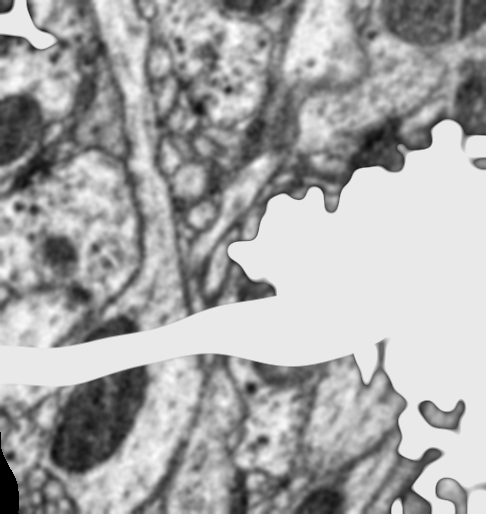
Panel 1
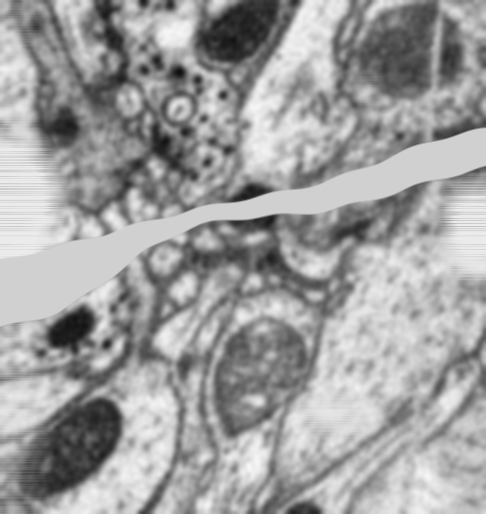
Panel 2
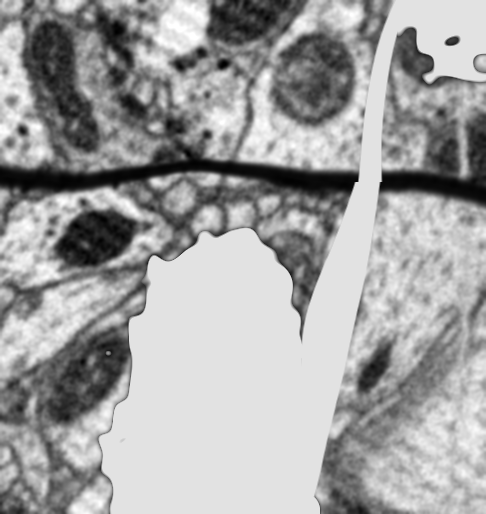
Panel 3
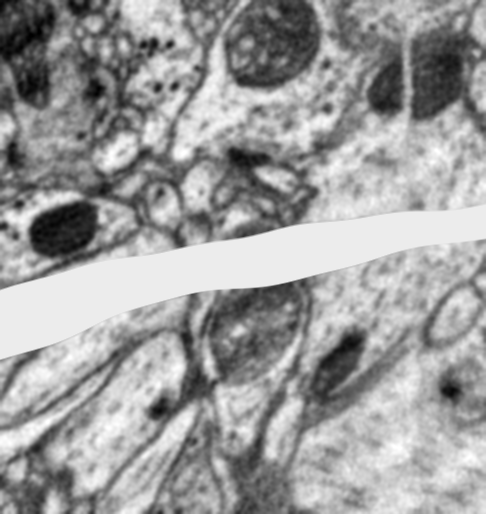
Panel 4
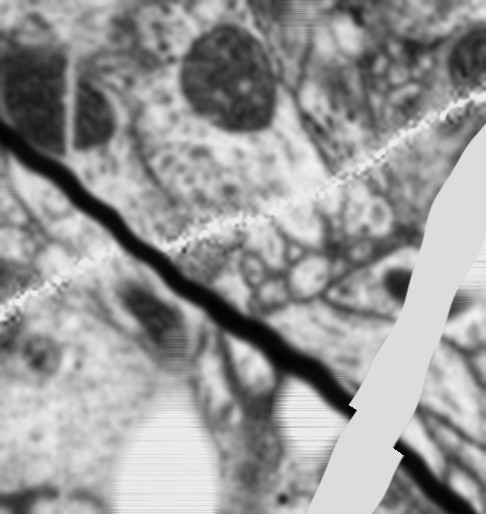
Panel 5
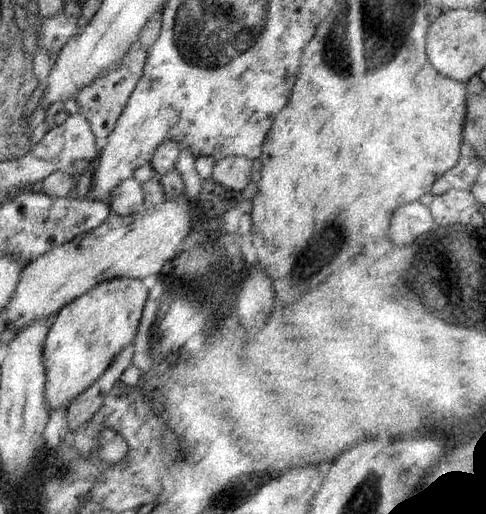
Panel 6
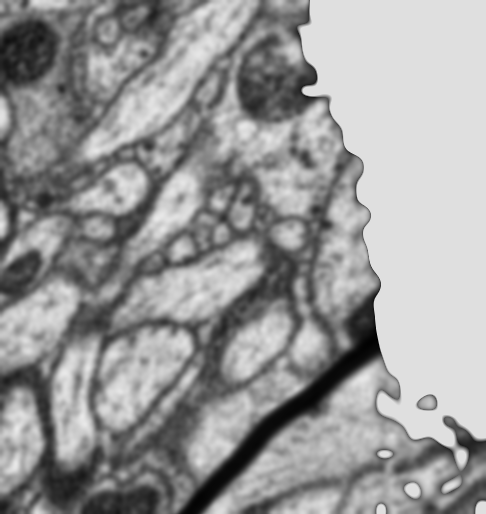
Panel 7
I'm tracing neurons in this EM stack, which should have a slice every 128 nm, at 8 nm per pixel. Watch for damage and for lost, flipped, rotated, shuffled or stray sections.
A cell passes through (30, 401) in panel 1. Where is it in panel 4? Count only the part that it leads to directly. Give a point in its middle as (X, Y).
(53, 371)

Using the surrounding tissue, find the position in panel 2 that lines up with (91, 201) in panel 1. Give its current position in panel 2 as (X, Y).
(79, 309)

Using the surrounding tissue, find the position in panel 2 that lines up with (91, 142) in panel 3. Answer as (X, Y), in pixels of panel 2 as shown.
(70, 130)

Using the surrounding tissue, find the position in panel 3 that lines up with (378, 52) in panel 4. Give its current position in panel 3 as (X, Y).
(434, 116)

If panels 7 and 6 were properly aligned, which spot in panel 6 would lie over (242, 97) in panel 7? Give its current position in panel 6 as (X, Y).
(182, 45)

